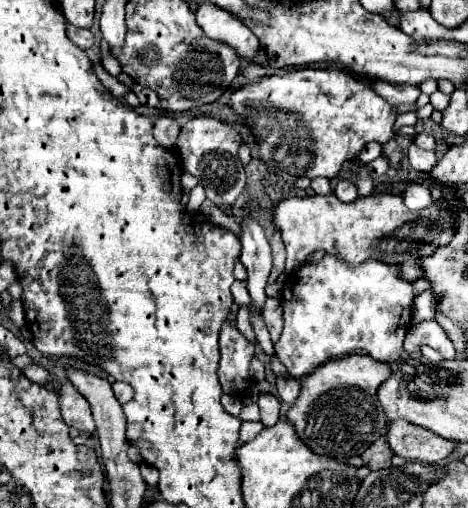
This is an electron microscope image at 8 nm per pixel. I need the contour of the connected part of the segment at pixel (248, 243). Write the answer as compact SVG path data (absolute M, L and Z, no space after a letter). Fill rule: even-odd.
M246 216L240 222L240 242L242 242L240 262L248 272L248 292L260 312L266 300L264 288L270 276L272 258L270 258L270 244L264 236L264 230L252 216Z

